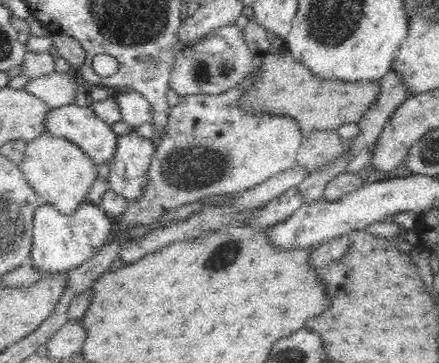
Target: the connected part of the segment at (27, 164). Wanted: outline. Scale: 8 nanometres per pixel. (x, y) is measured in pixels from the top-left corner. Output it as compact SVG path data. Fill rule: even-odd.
M47 133L33 139L27 145L19 165L31 189L43 197L46 204L52 205L63 215L72 214L85 203L98 175L97 164L81 148L62 136L51 136Z

